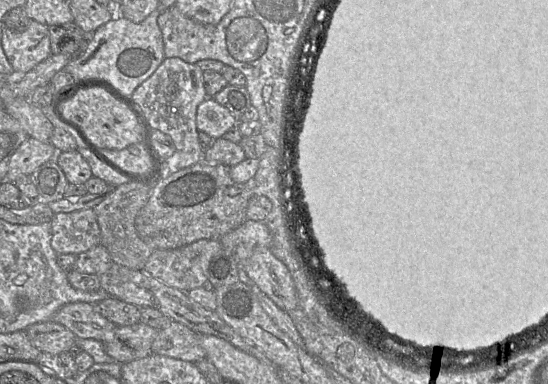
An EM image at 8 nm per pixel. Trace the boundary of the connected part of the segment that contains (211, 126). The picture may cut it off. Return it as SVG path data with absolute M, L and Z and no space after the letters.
M206 97L196 111L196 127L213 139L222 138L237 122L230 111L217 103L212 97Z

